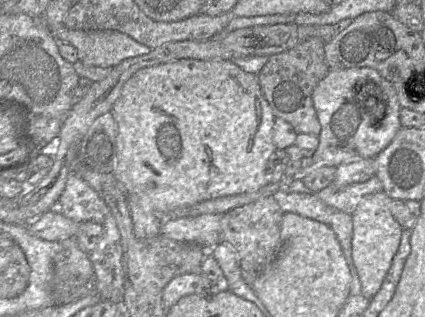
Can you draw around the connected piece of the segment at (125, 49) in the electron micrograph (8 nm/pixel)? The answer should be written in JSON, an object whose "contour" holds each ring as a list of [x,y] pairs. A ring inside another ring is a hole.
{"contour":[[[63,26],[51,31],[59,43],[69,43],[77,49],[78,60],[86,66],[115,67],[123,60],[149,54],[151,48],[129,35],[115,30],[72,30]]]}

